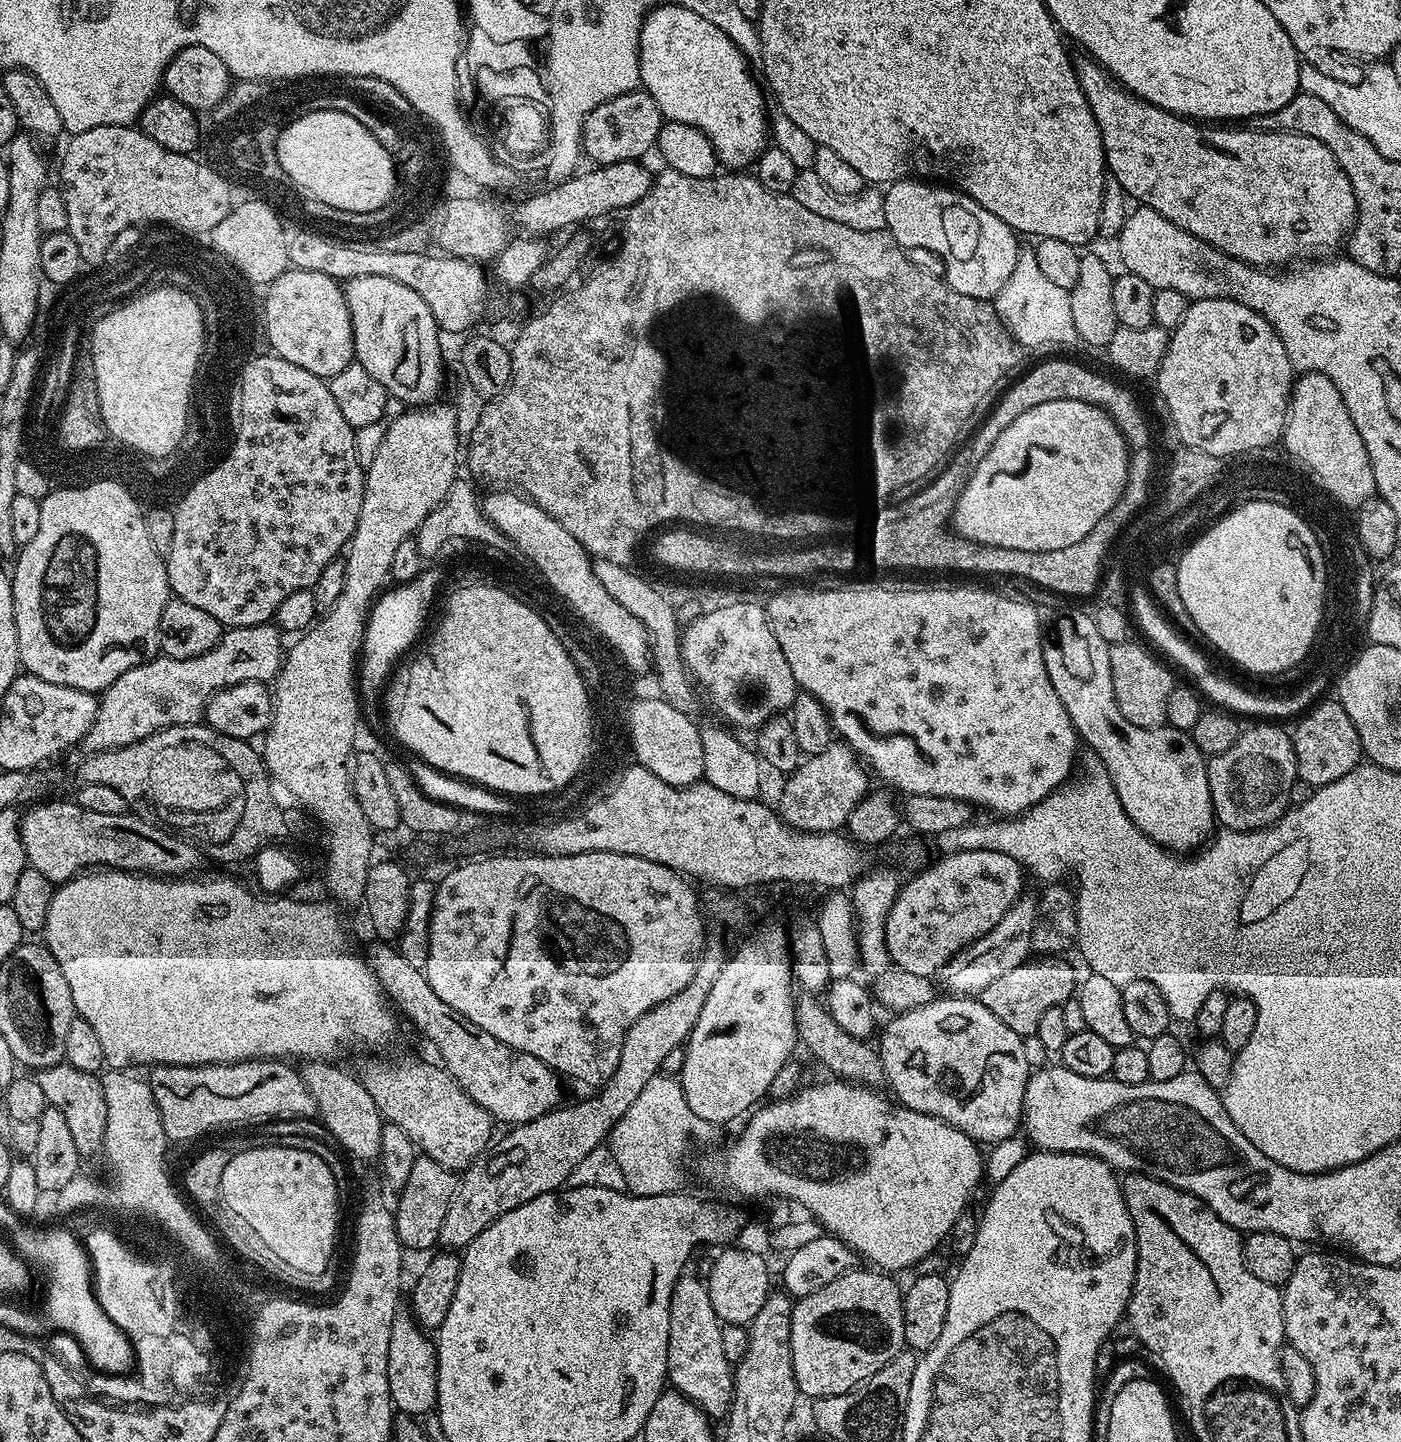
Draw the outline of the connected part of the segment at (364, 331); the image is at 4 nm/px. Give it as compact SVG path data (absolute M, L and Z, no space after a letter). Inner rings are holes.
M354 278L347 281L343 289L354 330L355 363L378 378L389 397L393 401L401 400L404 406L427 406L439 401L444 388L444 360L440 357L442 333L436 327L434 314L430 314L430 306L426 306L410 286L402 286L402 282L393 282L390 278Z

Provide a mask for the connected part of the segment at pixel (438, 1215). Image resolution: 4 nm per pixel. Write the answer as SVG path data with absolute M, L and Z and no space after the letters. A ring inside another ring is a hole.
M417 1155L414 1166L411 1167L410 1178L404 1188L399 1189L400 1201L394 1204L398 1238L405 1249L413 1248L416 1252L427 1253L437 1247L442 1222L446 1218L446 1210L450 1210L450 1202L456 1199L457 1187L458 1176L455 1171L438 1166L438 1162L426 1155Z

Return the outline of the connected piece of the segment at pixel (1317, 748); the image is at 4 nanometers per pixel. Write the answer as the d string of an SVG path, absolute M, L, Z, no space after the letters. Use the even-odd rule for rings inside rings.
M1321 699L1313 703L1297 719L1296 729L1291 729L1292 745L1296 755L1296 775L1314 790L1330 782L1338 782L1346 774L1356 771L1362 763L1358 730L1350 722L1350 714L1341 706L1339 699Z

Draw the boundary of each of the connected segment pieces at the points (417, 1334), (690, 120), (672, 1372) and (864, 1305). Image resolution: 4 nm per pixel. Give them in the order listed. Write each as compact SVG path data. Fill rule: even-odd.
M404 1312L397 1313L391 1324L387 1381L393 1407L403 1415L424 1416L435 1409L437 1398L437 1356L435 1343L420 1328L415 1319Z
M674 2L661 3L645 16L640 31L640 83L643 91L658 102L658 110L665 121L682 122L706 134L716 151L716 159L728 170L744 170L764 151L770 136L770 111L764 105L766 92L761 81L748 73L749 57L745 56L714 22L686 10Z
M691 1274L681 1276L670 1298L670 1338L668 1339L667 1383L709 1418L727 1417L732 1402L733 1365L722 1351L722 1321L710 1306L708 1285Z
M860 1266L855 1270L849 1270L842 1274L842 1278L834 1278L830 1286L822 1286L822 1290L814 1290L814 1294L806 1294L799 1297L792 1306L792 1321L790 1322L790 1350L792 1351L792 1361L794 1362L794 1378L796 1387L801 1397L819 1398L822 1396L837 1396L846 1394L850 1389L857 1388L864 1381L868 1380L878 1370L882 1370L896 1357L900 1352L905 1351L904 1343L904 1297L902 1295L901 1285L896 1285L891 1275L885 1274L880 1270L869 1270L867 1267Z

